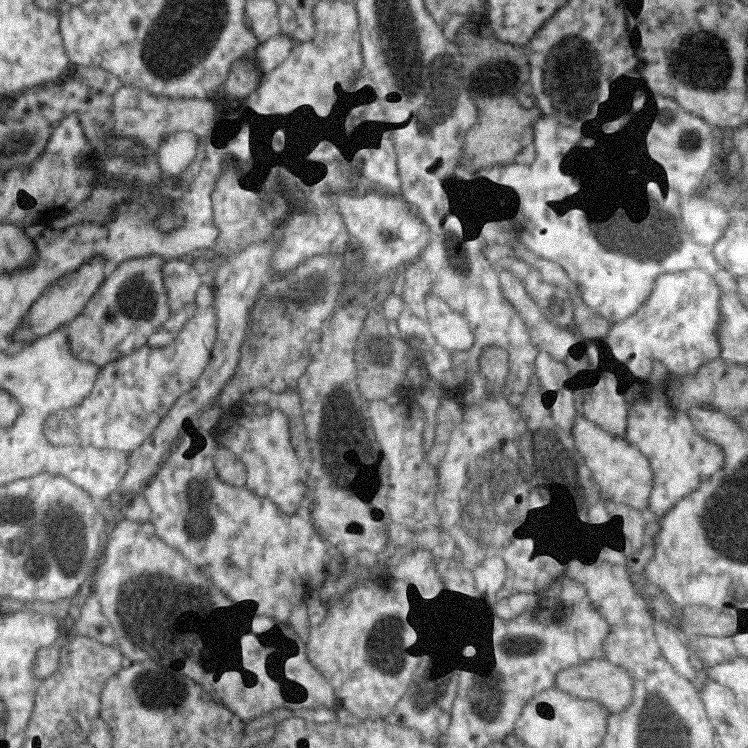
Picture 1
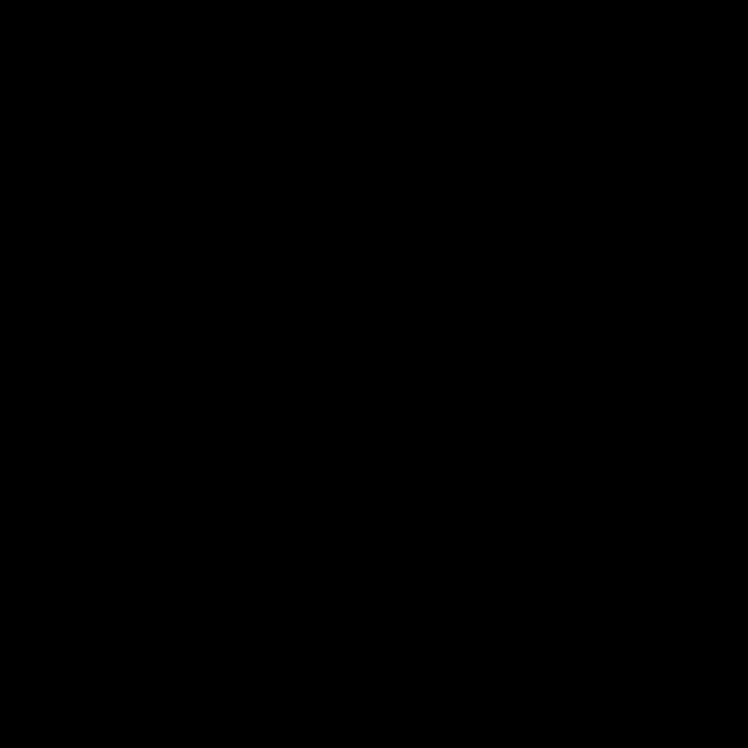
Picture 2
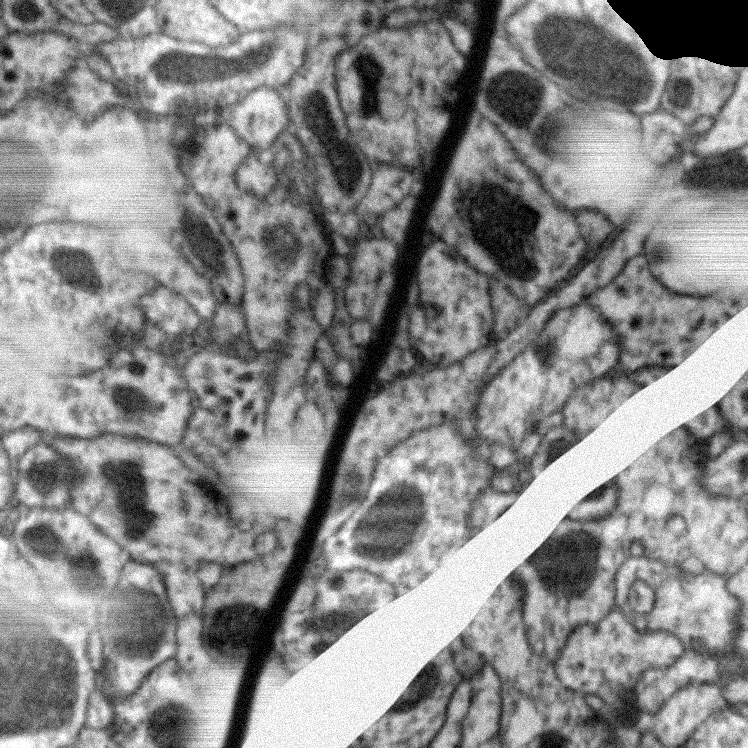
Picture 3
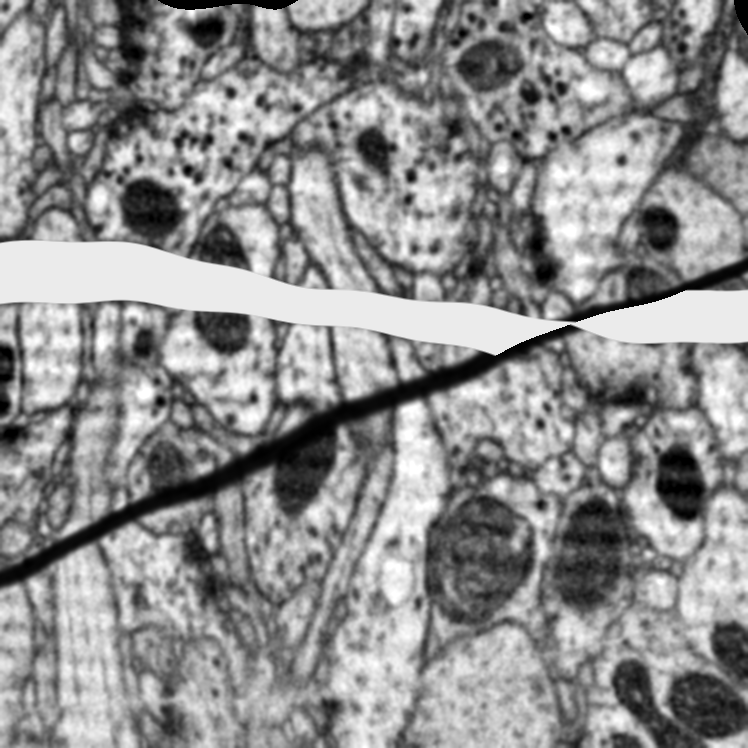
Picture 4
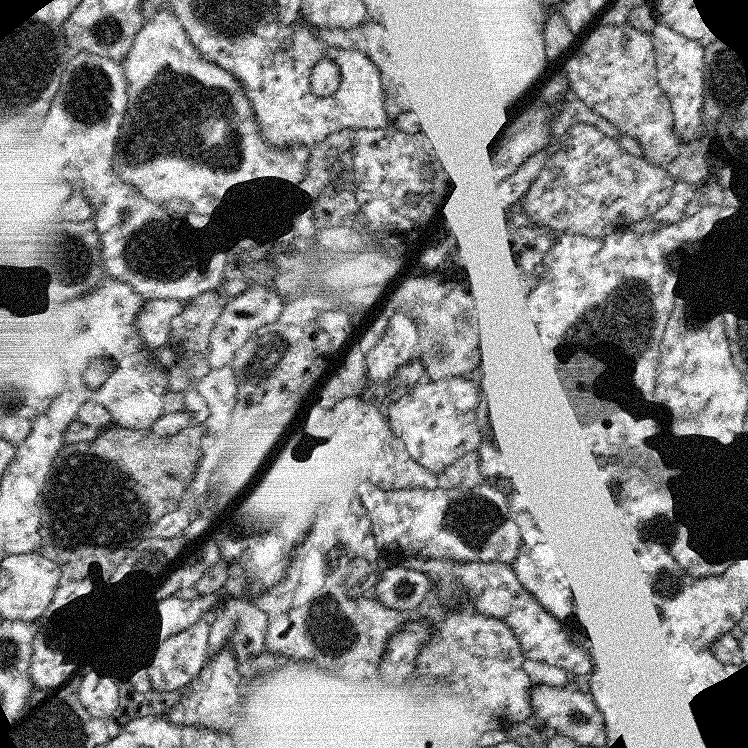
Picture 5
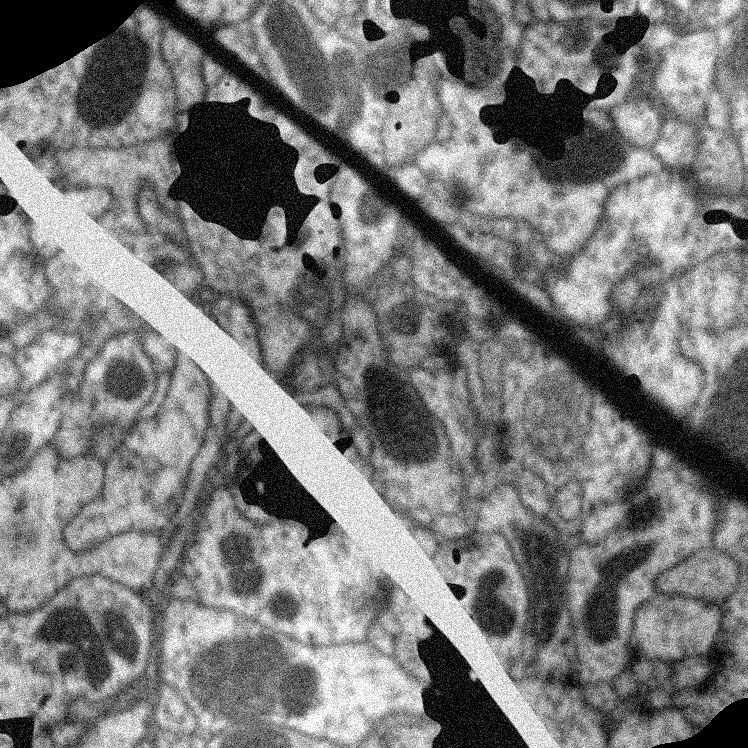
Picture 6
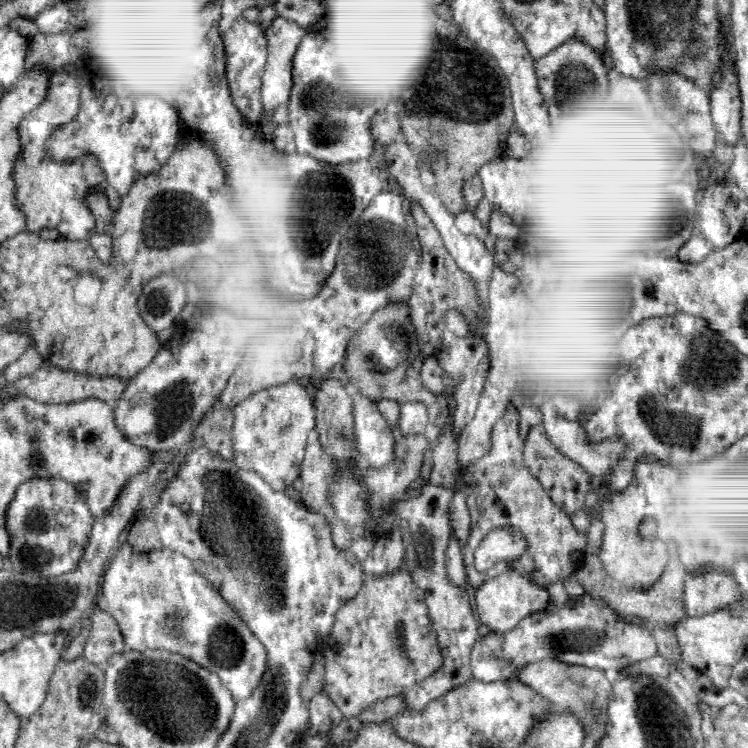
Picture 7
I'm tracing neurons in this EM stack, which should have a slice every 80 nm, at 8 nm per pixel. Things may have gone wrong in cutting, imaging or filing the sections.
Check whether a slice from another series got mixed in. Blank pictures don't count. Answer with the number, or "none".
4

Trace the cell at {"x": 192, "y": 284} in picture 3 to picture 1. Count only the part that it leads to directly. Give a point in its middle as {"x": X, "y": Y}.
{"x": 624, "y": 474}

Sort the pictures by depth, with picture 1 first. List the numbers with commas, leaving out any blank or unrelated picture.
1, 6, 3, 7, 5

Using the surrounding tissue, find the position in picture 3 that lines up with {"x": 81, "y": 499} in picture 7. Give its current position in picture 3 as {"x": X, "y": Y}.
{"x": 655, "y": 267}

